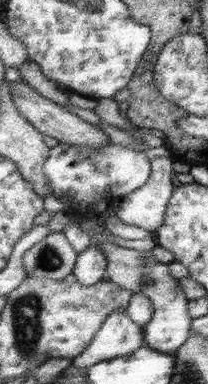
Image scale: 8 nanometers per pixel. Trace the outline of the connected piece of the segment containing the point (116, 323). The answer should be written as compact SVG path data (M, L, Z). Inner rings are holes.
M126 310L112 312L97 336L71 365L77 367L93 366L103 360L133 354L144 346L144 327L135 324Z

